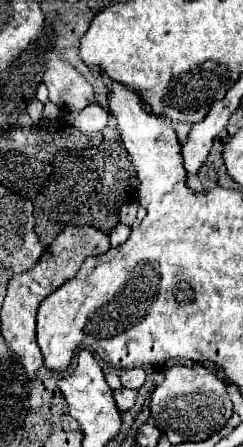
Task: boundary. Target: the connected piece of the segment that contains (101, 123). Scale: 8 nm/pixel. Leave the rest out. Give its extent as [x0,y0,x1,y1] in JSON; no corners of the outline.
[63,103,109,133]

